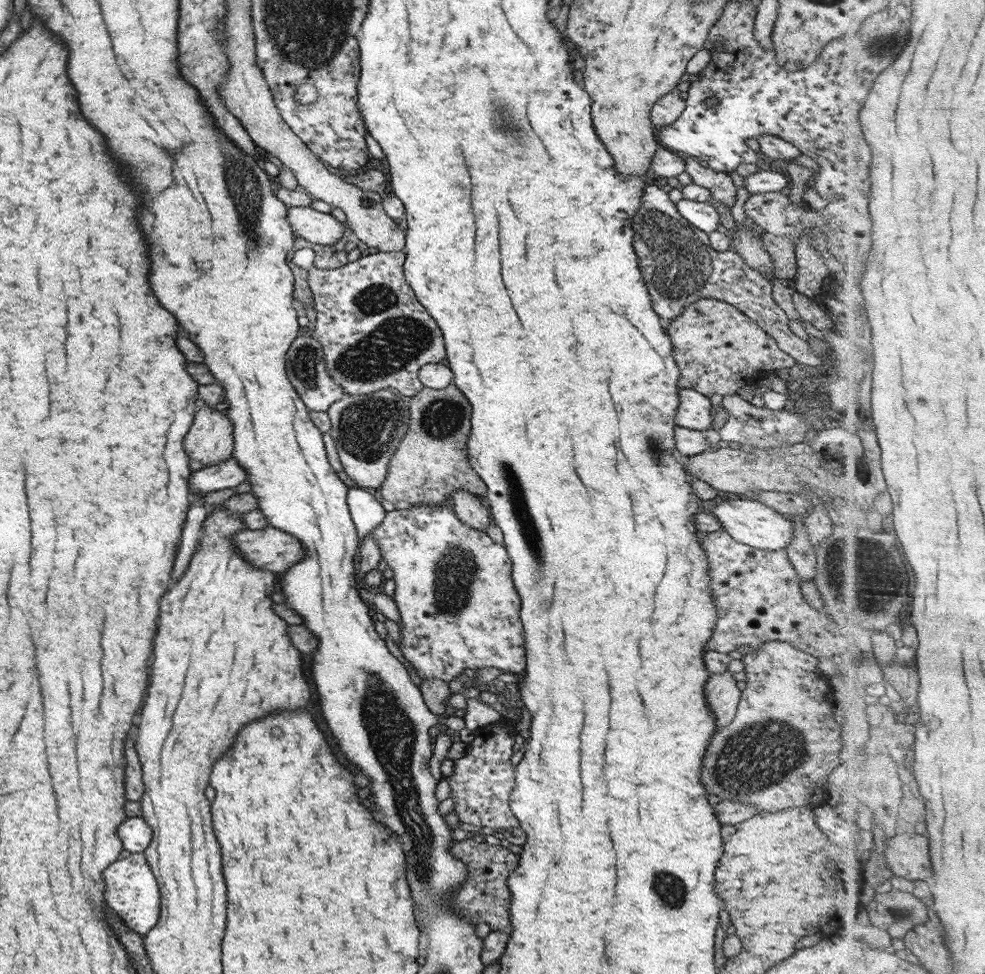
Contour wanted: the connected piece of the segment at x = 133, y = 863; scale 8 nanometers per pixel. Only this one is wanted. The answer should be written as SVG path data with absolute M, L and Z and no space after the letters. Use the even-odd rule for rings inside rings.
M130 853L127 857L116 860L103 870L103 898L106 906L137 934L144 935L159 918L160 894L157 881L144 854Z

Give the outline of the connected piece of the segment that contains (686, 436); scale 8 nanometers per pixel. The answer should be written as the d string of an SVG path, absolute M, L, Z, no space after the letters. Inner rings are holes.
M674 426L674 445L679 457L688 457L697 453L713 450L719 440L718 431L689 430Z

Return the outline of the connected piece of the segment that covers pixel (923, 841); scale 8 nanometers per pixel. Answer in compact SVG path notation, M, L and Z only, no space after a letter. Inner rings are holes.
M925 833L893 835L888 840L884 855L891 876L903 877L910 881L926 881L933 877L930 838Z

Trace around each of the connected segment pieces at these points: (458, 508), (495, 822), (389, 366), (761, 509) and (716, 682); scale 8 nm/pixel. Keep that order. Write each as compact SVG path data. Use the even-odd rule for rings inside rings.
M454 490L451 500L453 500L451 509L459 522L466 524L469 528L484 532L487 524L491 523L488 507L480 501L480 496L469 494L464 490Z
M491 723L476 728L473 741L467 744L464 756L453 762L453 775L447 780L451 786L450 797L454 808L451 813L465 824L487 826L498 832L506 828L517 828L519 821L509 810L509 793L516 785L513 781L513 766L509 759L514 752L512 728L505 723Z
M377 252L361 256L343 267L323 270L311 268L307 272L307 288L311 292L315 311L315 326L311 338L322 348L324 365L331 380L343 389L345 395L369 395L379 390L397 390L406 397L415 397L422 389L418 370L425 364L438 363L445 358L441 332L430 314L413 296L403 278L404 253Z
M746 499L718 500L717 504L709 510L710 515L720 522L720 528L725 531L735 542L765 550L786 549L791 544L793 536L792 521L787 515L777 513L775 510L760 502Z
M726 669L723 673L709 675L704 684L704 699L714 718L714 730L717 731L729 724L739 700L740 691L735 686L732 674Z

